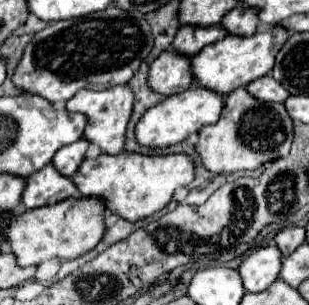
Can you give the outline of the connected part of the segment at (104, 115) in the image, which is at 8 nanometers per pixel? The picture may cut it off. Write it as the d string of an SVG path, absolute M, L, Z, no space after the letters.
M121 84L107 90L79 90L67 102L67 110L83 112L87 116L89 122L85 128L85 138L89 142L99 144L105 154L119 154L123 152L123 146L125 146L125 132L133 114L133 102L135 102L133 90L127 84Z

